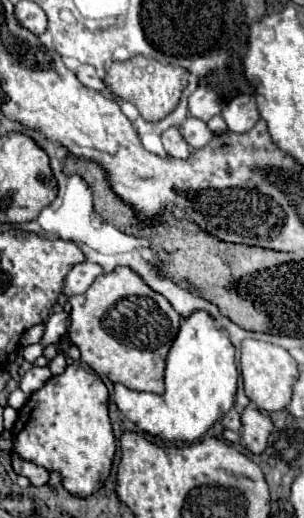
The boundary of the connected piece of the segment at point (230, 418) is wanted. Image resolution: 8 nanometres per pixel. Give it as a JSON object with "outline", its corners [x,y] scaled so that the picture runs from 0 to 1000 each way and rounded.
{"outline":[[[757,790],[757,793],[737,801],[737,809],[730,809],[730,820],[737,820],[743,828],[783,832],[783,828],[796,824],[796,817],[789,817],[789,797],[783,797],[776,790]]]}

